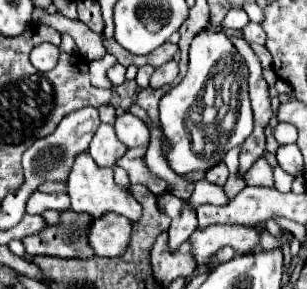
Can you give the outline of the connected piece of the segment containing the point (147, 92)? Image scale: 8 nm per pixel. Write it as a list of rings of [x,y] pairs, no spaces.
[[[169,85],[165,88],[154,90],[154,88],[144,88],[142,92],[138,92],[136,104],[142,106],[148,112],[148,118],[154,126],[158,126],[158,130],[162,132],[162,126],[158,122],[159,118],[159,101],[161,97],[169,90]]]

